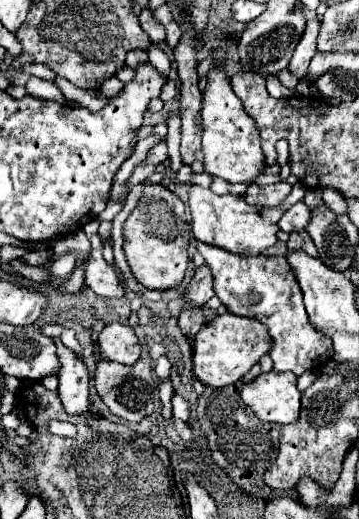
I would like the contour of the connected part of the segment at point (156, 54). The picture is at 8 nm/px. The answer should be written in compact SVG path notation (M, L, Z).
M151 43L147 55L150 63L160 71L160 74L168 77L171 70L171 62L167 54L157 44Z

